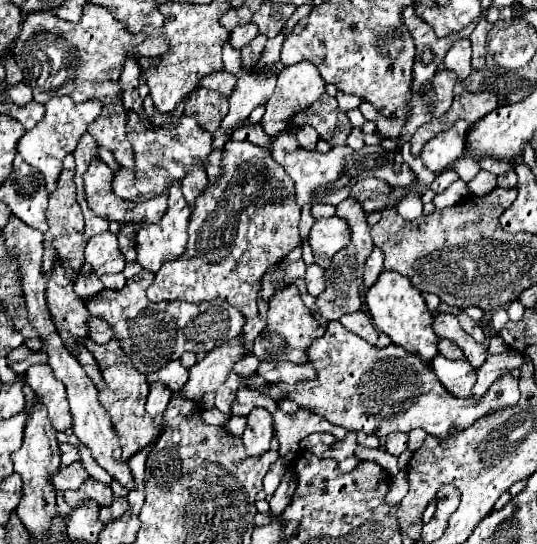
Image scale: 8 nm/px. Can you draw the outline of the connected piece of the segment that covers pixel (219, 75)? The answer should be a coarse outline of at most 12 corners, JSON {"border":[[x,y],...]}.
{"border":[[226,70],[202,80],[202,86],[232,94],[236,78]]}

